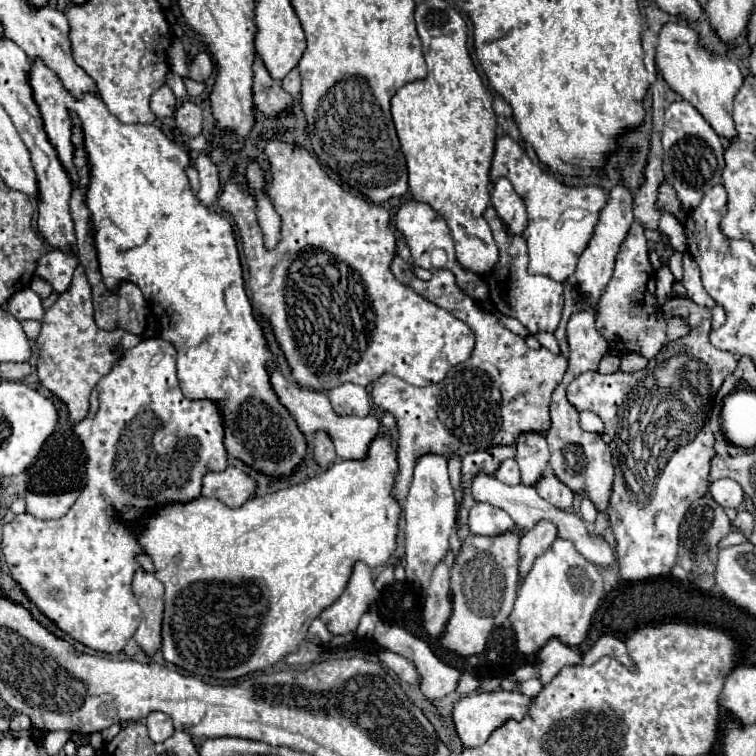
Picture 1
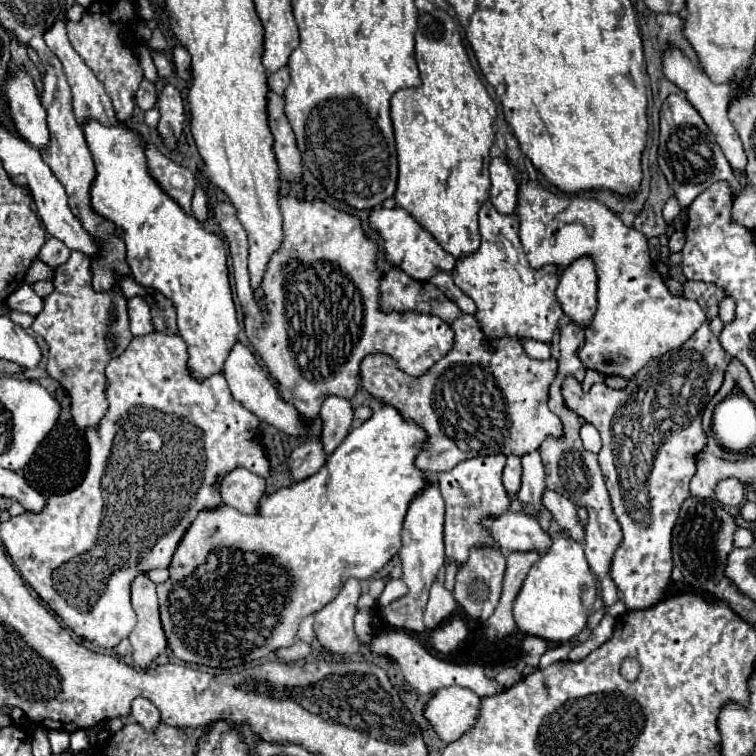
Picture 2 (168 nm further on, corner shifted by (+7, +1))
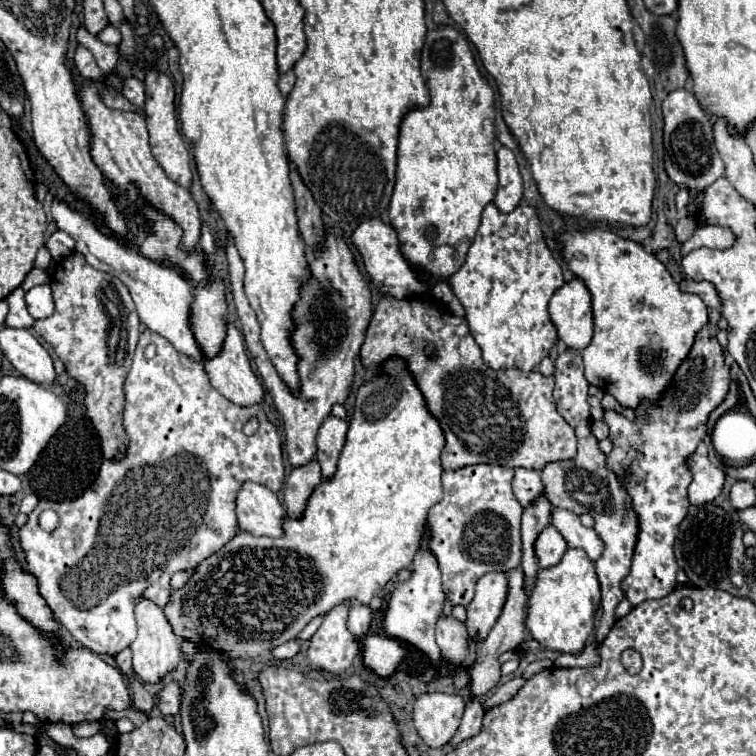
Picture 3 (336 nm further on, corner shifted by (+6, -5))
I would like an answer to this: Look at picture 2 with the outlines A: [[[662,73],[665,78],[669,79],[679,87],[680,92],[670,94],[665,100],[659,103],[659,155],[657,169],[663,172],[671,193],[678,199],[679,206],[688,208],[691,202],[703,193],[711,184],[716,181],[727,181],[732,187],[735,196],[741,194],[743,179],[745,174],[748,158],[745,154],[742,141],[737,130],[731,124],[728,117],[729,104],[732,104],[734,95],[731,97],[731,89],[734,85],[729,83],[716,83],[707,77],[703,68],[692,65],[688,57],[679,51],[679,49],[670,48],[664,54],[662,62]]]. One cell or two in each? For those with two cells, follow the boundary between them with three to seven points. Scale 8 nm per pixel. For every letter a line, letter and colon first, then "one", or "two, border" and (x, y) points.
A: two, border (680, 92), (699, 113), (730, 168), (741, 175)

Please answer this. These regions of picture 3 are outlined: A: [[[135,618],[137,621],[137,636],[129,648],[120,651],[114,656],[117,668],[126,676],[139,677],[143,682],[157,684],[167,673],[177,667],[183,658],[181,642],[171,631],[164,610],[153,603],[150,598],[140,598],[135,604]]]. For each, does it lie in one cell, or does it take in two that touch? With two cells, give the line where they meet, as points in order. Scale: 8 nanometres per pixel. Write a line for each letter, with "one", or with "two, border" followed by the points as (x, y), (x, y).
A: two, border (130, 648), (132, 662), (134, 675)

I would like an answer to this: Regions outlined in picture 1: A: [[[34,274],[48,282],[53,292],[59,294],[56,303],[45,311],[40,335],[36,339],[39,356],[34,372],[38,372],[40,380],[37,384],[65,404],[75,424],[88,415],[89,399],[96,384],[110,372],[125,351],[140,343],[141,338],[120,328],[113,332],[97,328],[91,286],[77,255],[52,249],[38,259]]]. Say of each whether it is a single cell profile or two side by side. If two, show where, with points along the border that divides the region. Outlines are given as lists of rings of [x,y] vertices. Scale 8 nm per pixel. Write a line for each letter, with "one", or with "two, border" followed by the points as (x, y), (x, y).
A: two, border (79, 265), (73, 271), (68, 287), (59, 295)

